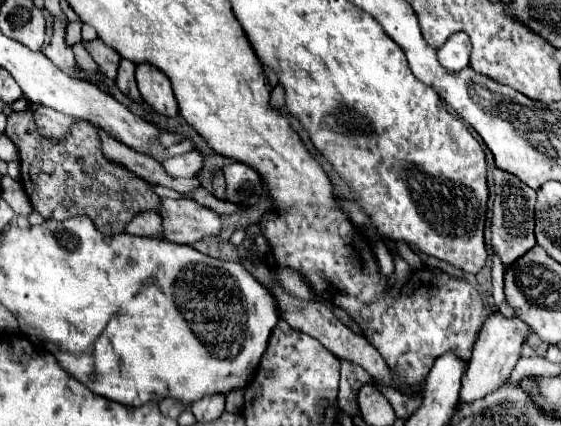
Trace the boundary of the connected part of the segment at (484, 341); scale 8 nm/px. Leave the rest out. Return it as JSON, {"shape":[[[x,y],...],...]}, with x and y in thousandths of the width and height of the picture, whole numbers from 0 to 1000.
{"shape":[[[879,735],[850,800],[847,800],[847,815],[843,815],[843,833],[840,833],[840,847],[836,847],[836,866],[832,876],[825,880],[825,908],[822,908],[822,927],[818,927],[818,946],[843,946],[850,937],[861,937],[868,923],[879,923],[886,918],[911,880],[922,843],[925,843],[925,829],[929,829],[929,805],[936,800],[936,791],[943,786],[943,768],[936,758],[929,758],[922,744],[914,749],[900,749],[893,735]]]}

